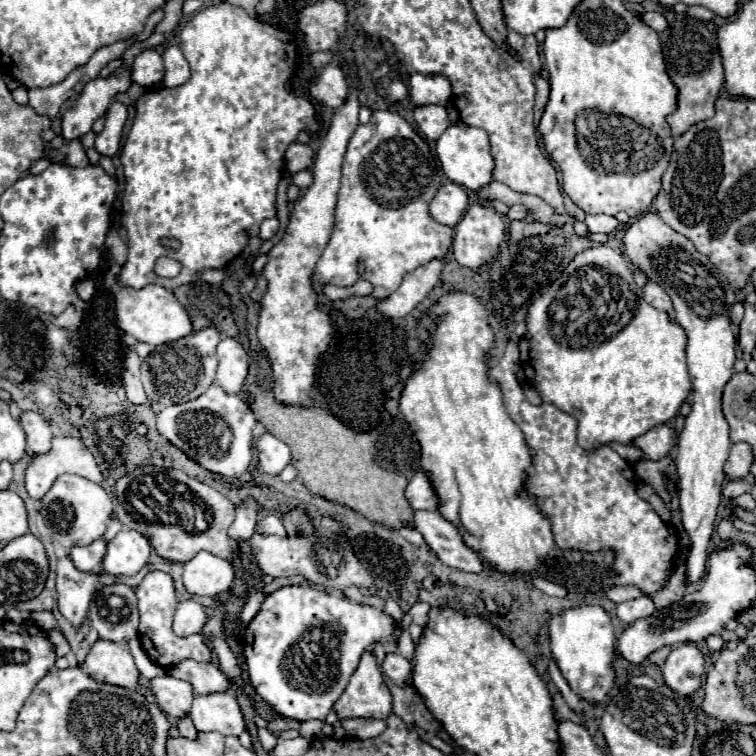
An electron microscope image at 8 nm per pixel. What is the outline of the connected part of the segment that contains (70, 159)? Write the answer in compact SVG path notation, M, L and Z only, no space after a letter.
M70 141L68 143L68 155L66 155L66 165L70 167L86 167L88 165L88 159L86 159L86 153L80 145L80 141Z

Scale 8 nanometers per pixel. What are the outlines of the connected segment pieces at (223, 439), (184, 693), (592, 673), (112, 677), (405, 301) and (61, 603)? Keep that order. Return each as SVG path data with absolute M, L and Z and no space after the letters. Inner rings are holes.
M212 385L204 395L200 395L194 401L180 403L180 405L170 405L170 407L162 409L158 413L158 419L156 419L158 433L166 441L170 441L176 449L180 449L188 459L200 463L210 473L222 475L224 479L236 479L236 477L240 477L248 469L250 459L252 459L252 429L254 429L254 425L256 425L254 413L240 399L240 395L228 395L218 385Z
M158 675L150 681L150 689L156 697L158 707L170 719L180 719L190 711L194 691L192 691L192 685L188 685L186 681L170 675Z
M598 607L596 611L566 611L562 615L554 615L550 621L550 639L552 657L570 689L584 701L602 703L616 679L614 631L608 613Z
M98 639L92 645L82 669L94 681L120 685L124 689L136 689L140 677L128 645L106 639Z
M434 259L412 273L408 273L402 285L388 297L376 303L376 311L386 317L404 317L408 315L438 283L442 271L442 261Z
M60 557L56 565L58 609L76 629L82 627L88 615L88 603L96 591L96 575L78 571L68 557Z

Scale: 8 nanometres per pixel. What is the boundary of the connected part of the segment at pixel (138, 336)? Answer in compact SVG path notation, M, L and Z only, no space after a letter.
M146 285L144 289L132 289L132 287L116 289L114 309L116 309L118 327L124 333L132 335L136 341L162 345L162 343L172 343L192 333L192 323L186 309L178 303L178 299L174 297L170 289L160 287L160 285Z

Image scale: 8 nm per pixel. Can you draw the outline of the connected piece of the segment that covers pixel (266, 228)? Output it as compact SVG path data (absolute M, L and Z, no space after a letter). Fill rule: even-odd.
M272 217L272 219L266 219L262 225L260 225L260 237L262 239L272 239L278 231L278 219Z

